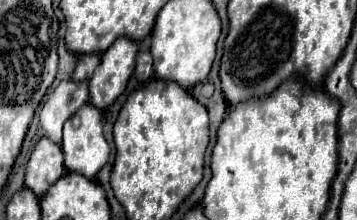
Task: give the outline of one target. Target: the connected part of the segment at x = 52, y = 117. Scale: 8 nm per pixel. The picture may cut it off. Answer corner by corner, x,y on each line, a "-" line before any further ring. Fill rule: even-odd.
60,82
40,110
40,126
54,144
62,142
62,126
88,102
88,82

